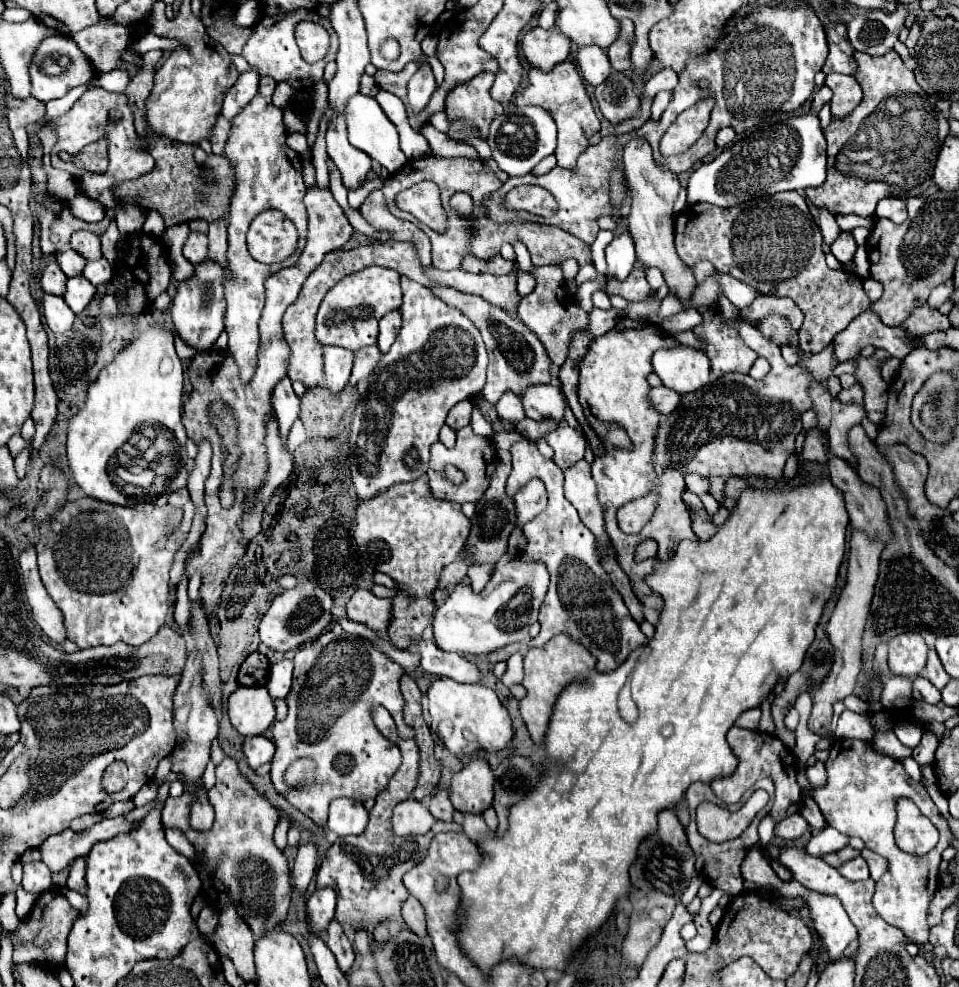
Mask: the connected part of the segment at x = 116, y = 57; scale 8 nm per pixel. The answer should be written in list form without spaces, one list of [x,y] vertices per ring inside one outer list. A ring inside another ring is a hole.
[[[102,20],[96,26],[90,26],[72,34],[70,38],[78,44],[78,48],[82,48],[86,56],[90,56],[94,70],[104,74],[118,68],[122,54],[134,42],[136,32],[138,30],[132,26],[116,26]]]

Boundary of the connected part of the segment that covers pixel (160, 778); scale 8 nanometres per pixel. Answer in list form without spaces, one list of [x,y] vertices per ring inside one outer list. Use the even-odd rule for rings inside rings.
[[[170,754],[158,764],[158,768],[156,768],[156,776],[154,776],[154,782],[158,784],[158,786],[162,786],[164,784],[164,780],[166,780],[166,776],[172,772],[172,768],[170,768]]]

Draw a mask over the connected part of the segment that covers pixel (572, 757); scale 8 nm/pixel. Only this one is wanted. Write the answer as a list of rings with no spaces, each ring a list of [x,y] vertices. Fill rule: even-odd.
[[[820,478],[814,484],[808,484],[804,488],[784,490],[784,492],[760,492],[760,490],[746,490],[740,494],[736,508],[732,510],[728,522],[708,540],[708,542],[690,542],[682,540],[676,554],[656,564],[656,572],[646,578],[646,584],[658,592],[664,598],[664,610],[660,614],[660,624],[656,628],[656,636],[648,640],[646,646],[636,648],[628,660],[618,666],[614,672],[594,672],[592,680],[570,684],[558,698],[554,706],[554,714],[544,738],[544,774],[542,780],[532,788],[530,796],[520,800],[510,808],[510,826],[504,838],[486,838],[482,844],[478,844],[482,854],[482,864],[476,872],[464,872],[462,874],[462,896],[464,896],[464,910],[462,910],[462,928],[458,932],[464,952],[480,966],[480,968],[492,968],[498,960],[506,960],[516,956],[526,966],[532,968],[556,968],[562,970],[570,962],[570,952],[582,944],[592,932],[596,932],[614,910],[614,904],[620,896],[630,894],[630,876],[628,870],[636,858],[638,844],[656,830],[656,816],[664,808],[672,808],[676,802],[684,798],[686,788],[692,782],[706,782],[710,784],[716,776],[730,776],[734,768],[738,766],[736,756],[732,754],[726,732],[734,726],[734,720],[750,710],[756,708],[776,686],[778,680],[788,680],[792,672],[796,672],[802,666],[806,648],[814,640],[814,628],[820,620],[822,608],[828,602],[836,578],[838,568],[844,558],[844,538],[846,538],[846,526],[848,526],[848,514],[844,508],[842,492],[830,484],[828,478]],[[630,682],[632,688],[632,700],[638,706],[638,720],[634,724],[626,724],[618,710],[618,694],[622,686]]]

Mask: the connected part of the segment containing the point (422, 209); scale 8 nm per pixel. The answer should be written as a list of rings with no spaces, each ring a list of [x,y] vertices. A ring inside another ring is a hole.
[[[422,181],[396,196],[398,208],[414,214],[434,232],[446,232],[446,212],[440,202],[440,191],[432,181]]]

